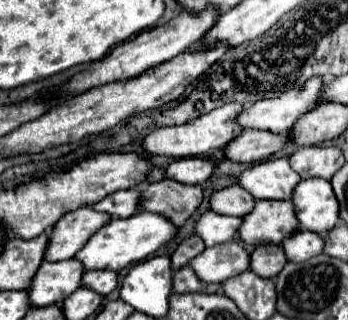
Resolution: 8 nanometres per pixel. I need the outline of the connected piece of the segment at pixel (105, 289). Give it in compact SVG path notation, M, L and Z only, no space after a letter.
M106 269L104 271L86 271L84 279L82 279L82 285L98 291L102 295L110 295L118 285L118 273L106 271Z

